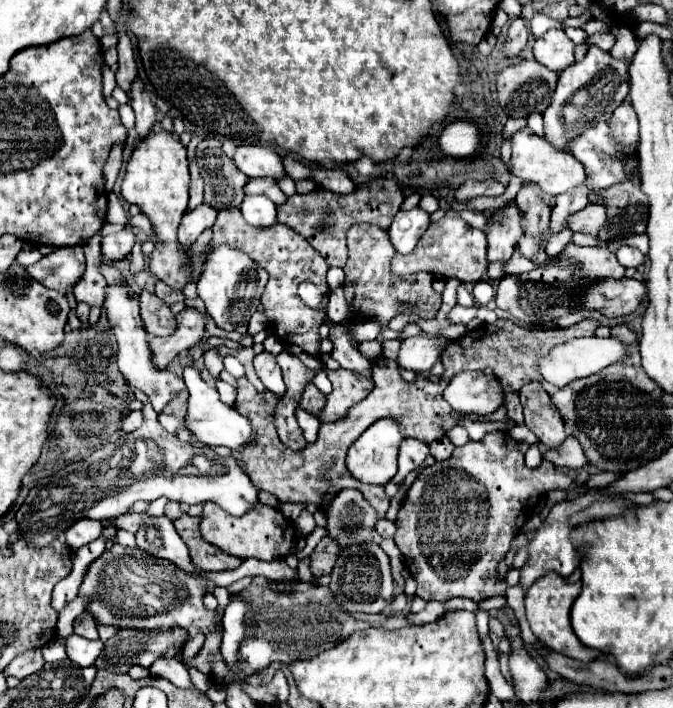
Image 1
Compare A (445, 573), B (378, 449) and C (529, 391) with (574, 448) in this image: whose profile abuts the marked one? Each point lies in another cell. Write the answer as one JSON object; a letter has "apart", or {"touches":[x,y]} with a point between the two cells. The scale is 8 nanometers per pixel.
{"A":{"touches":[550,462]},"B":"apart","C":{"touches":[559,445]}}

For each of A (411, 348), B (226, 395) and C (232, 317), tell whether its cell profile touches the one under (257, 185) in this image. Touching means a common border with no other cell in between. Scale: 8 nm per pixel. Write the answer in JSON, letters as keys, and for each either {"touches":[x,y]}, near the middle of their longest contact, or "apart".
{"A":"apart","B":"apart","C":"apart"}

